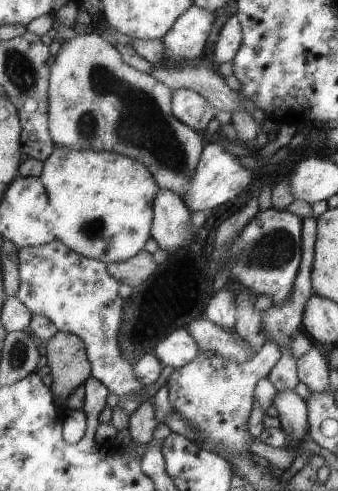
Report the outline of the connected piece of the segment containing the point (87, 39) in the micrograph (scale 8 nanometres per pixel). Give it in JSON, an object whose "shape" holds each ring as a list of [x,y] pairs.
{"shape":[[[92,31],[90,34],[76,35],[73,39],[61,41],[61,47],[58,50],[54,64],[51,66],[51,83],[49,84],[49,127],[52,138],[56,146],[66,147],[73,151],[114,151],[121,155],[132,157],[143,162],[155,176],[162,189],[168,189],[178,193],[183,199],[189,192],[189,187],[192,184],[192,179],[195,177],[196,171],[199,168],[199,162],[203,156],[205,146],[208,144],[203,132],[197,131],[193,126],[182,122],[173,111],[174,90],[167,84],[160,82],[150,73],[139,71],[136,67],[130,66],[124,59],[123,54],[109,43],[101,32]]]}

